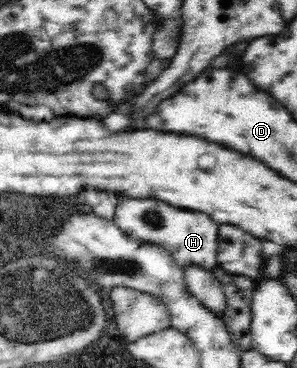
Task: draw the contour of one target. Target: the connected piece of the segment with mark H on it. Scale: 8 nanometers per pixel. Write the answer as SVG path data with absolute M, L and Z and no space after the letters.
M118 196L112 221L130 239L139 243L160 245L180 267L196 265L213 270L217 266L218 224L208 214L174 208L162 200L134 200L130 196Z

